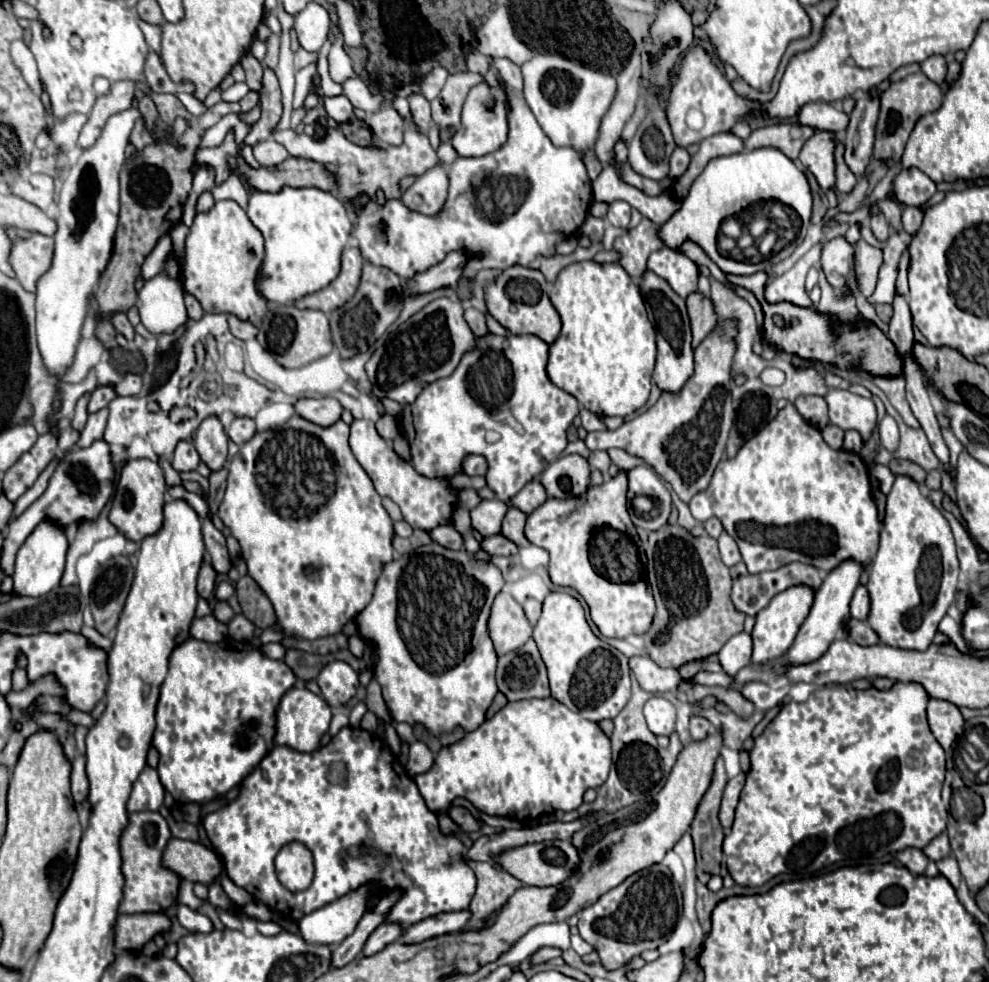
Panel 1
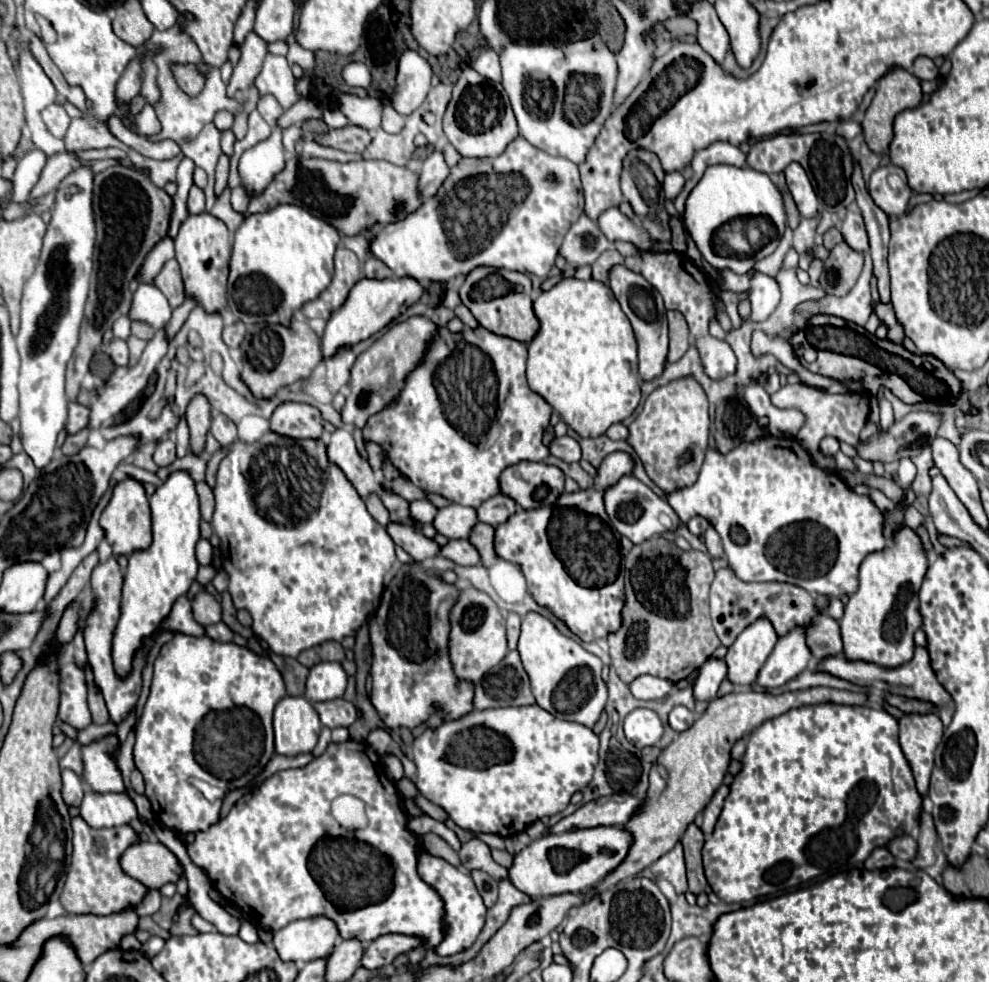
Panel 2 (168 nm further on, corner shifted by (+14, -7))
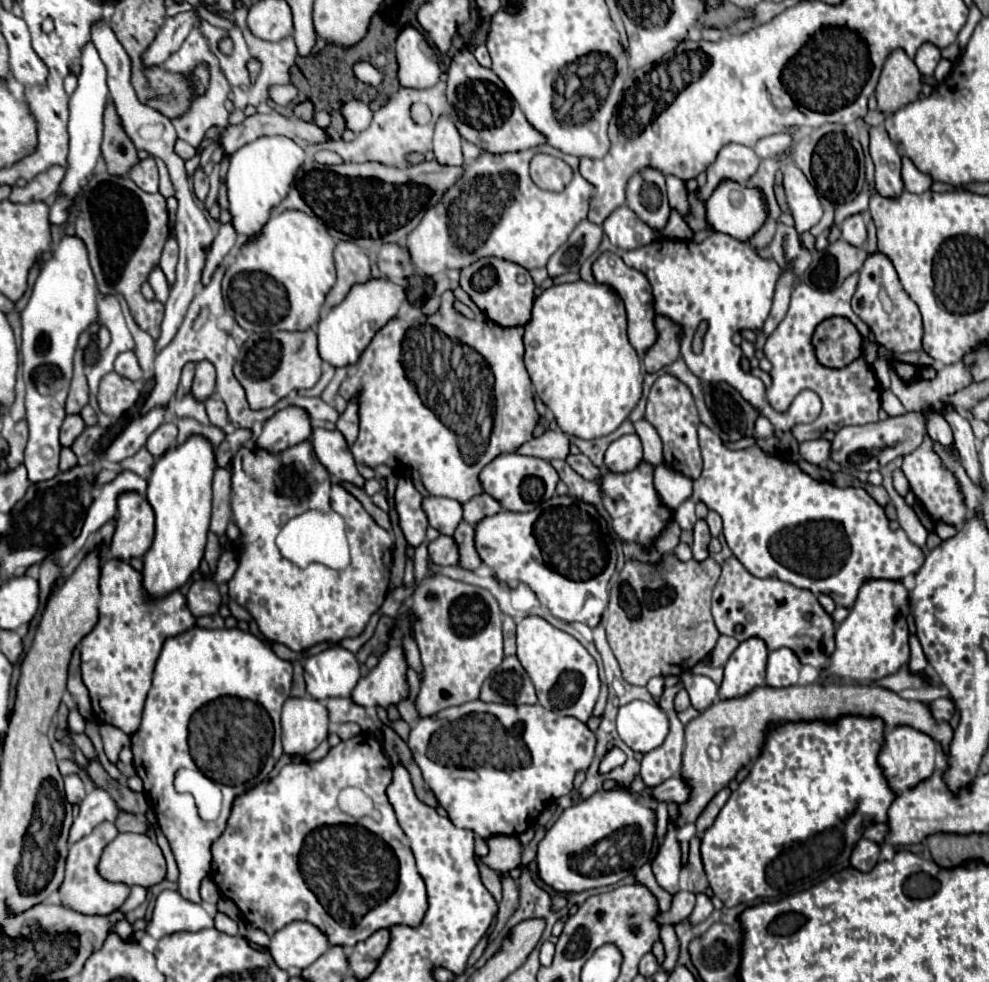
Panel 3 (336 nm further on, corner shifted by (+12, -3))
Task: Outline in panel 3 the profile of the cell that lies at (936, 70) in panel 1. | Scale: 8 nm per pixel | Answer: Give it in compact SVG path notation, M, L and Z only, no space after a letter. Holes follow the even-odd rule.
M923 43L923 45L919 47L917 55L915 55L915 65L917 65L917 69L919 69L923 75L933 77L933 71L935 71L939 59L941 59L939 49L937 49L935 45L931 45L931 43Z

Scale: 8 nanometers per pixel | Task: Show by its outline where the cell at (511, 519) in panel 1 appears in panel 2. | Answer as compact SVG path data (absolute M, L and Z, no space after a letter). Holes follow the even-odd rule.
M475 523L469 533L469 543L479 551L481 563L491 567L497 563L497 555L493 555L493 527L485 523Z

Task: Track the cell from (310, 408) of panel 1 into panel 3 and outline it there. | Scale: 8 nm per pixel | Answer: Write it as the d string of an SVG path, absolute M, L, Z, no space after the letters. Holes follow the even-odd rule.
M289 405L265 421L263 433L255 445L277 453L291 445L307 441L311 437L311 431L313 427L311 419L307 419L307 411L299 411L299 407Z

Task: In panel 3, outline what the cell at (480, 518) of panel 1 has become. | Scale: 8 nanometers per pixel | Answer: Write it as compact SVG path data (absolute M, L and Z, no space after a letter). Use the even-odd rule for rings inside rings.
M427 497L423 501L429 525L443 535L453 535L455 527L463 521L463 505L447 497Z

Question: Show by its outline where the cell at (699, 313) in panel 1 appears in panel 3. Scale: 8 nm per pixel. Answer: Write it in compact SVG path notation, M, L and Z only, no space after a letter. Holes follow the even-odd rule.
M665 315L655 317L655 327L657 327L659 339L647 351L647 355L643 359L649 373L659 371L665 365L671 365L681 355L679 353L679 343L681 343L681 337L683 337L683 329L675 321L667 319Z

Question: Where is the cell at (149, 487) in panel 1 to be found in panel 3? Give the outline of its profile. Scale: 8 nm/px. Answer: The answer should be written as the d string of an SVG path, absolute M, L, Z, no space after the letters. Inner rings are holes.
M137 491L121 493L117 499L117 527L115 527L115 535L111 541L111 555L123 561L129 561L131 557L143 557L145 551L151 547L154 531L155 515L147 499L139 495Z

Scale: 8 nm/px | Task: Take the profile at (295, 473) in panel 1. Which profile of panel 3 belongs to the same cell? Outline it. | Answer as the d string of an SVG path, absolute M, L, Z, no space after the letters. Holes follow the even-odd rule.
M309 441L287 447L279 453L241 447L231 459L231 513L241 537L237 541L239 567L229 581L229 597L253 615L259 631L269 641L283 643L293 651L303 651L323 641L341 641L345 637L357 637L363 633L371 615L383 605L389 585L389 567L393 561L391 553L395 539L389 531L381 529L371 519L363 505L341 483L335 483L331 479L329 471L319 463L319 459L315 459L315 451ZM313 509L321 513L335 511L345 519L347 541L351 549L351 563L347 569L335 571L321 563L311 563L307 569L301 569L281 555L275 543L281 527L295 515Z

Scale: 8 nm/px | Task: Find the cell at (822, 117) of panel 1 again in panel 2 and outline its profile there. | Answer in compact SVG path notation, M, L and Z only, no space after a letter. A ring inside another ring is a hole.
M841 121L839 125L837 125L837 133L841 135L841 137L845 137L847 141L849 139L855 139L859 133L861 133L863 129L861 129L861 123L857 123L857 121Z

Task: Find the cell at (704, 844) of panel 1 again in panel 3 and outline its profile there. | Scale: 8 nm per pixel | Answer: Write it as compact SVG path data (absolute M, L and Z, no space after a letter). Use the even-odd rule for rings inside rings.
M693 837L689 841L688 861L680 873L681 885L684 883L691 893L705 893L705 889L709 887L709 881L707 881L705 871L703 871L699 845L701 845L699 837Z

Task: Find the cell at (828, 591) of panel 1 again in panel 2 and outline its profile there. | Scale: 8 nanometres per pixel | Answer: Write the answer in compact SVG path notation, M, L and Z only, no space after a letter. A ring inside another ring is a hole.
M791 631L789 635L779 637L775 649L759 671L757 685L765 689L775 689L795 679L805 667L809 667L811 655L805 647L805 635L801 631Z

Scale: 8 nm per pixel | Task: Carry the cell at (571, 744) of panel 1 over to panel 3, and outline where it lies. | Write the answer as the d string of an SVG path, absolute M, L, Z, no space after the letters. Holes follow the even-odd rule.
M469 701L469 703L463 703L463 705L457 705L457 707L447 707L431 717L423 717L419 719L413 727L411 727L411 733L409 733L409 749L413 751L413 757L417 761L417 765L421 767L423 771L423 779L425 783L431 787L431 791L435 793L439 805L449 813L449 819L453 821L453 825L461 827L461 829L471 829L475 835L483 837L483 839L489 839L493 835L521 835L525 829L533 827L535 825L535 819L539 817L539 813L545 809L545 803L551 803L563 795L569 795L571 789L573 789L573 779L577 775L577 771L587 771L587 767L591 765L591 759L593 759L593 753L595 753L595 733L585 725L581 723L579 719L571 719L571 717L563 717L563 715L557 715L553 711L547 711L545 707L541 707L539 703L537 705L499 705L499 703L483 703L483 701ZM499 715L519 715L519 721L507 729Z

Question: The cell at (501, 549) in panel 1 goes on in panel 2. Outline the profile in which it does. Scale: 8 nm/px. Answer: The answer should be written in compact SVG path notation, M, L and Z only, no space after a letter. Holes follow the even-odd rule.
M455 539L455 541L449 541L447 545L443 545L441 557L451 559L457 565L477 565L479 563L477 549L465 539Z

